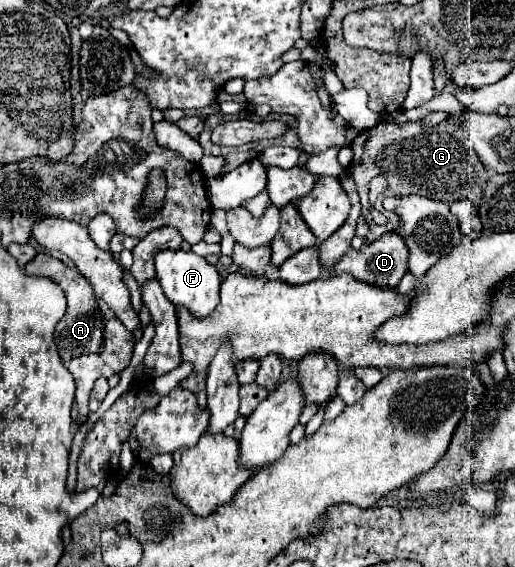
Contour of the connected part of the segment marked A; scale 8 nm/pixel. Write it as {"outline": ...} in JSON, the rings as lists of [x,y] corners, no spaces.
{"outline":[[[37,254],[27,266],[25,266],[25,272],[31,274],[31,276],[45,276],[45,278],[51,278],[53,282],[57,282],[65,296],[67,296],[67,312],[65,316],[59,320],[57,324],[57,330],[55,330],[55,344],[61,350],[69,350],[69,358],[77,358],[81,354],[89,354],[89,352],[97,352],[101,346],[101,338],[103,338],[103,326],[105,326],[105,320],[103,320],[103,314],[101,314],[101,308],[99,308],[99,302],[97,302],[97,296],[93,292],[93,286],[89,284],[89,280],[77,272],[75,268],[69,268],[67,264],[63,264],[61,260],[55,260],[47,254]]]}

